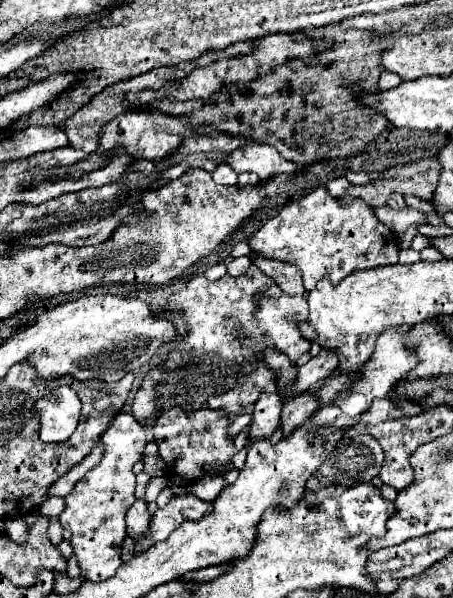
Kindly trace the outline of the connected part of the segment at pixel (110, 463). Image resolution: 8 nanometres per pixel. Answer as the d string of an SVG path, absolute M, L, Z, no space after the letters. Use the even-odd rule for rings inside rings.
M120 412L108 430L102 434L100 444L106 448L104 458L92 468L64 498L66 508L58 516L62 526L72 532L74 554L80 562L82 576L92 582L108 580L120 568L120 546L126 538L126 512L134 504L134 472L132 466L142 458L146 446L144 428L126 412Z

